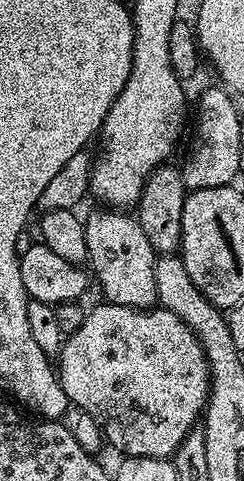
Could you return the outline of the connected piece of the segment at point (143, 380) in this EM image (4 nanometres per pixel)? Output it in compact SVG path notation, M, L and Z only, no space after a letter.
M109 301L102 305L90 307L81 328L63 339L63 347L57 355L57 377L61 388L68 403L74 409L76 406L84 410L99 425L108 444L120 450L120 455L170 459L185 436L196 429L211 392L211 367L203 345L194 332L168 310L138 310Z

